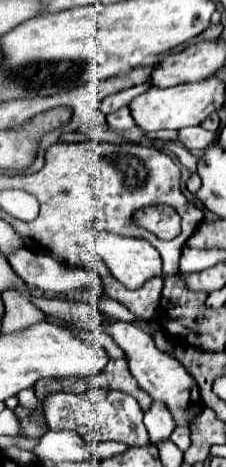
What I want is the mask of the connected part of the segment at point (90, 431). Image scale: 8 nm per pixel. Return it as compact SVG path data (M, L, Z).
M86 390L84 394L56 392L44 400L44 414L50 430L72 430L86 442L114 440L129 446L150 444L138 402L120 390Z

